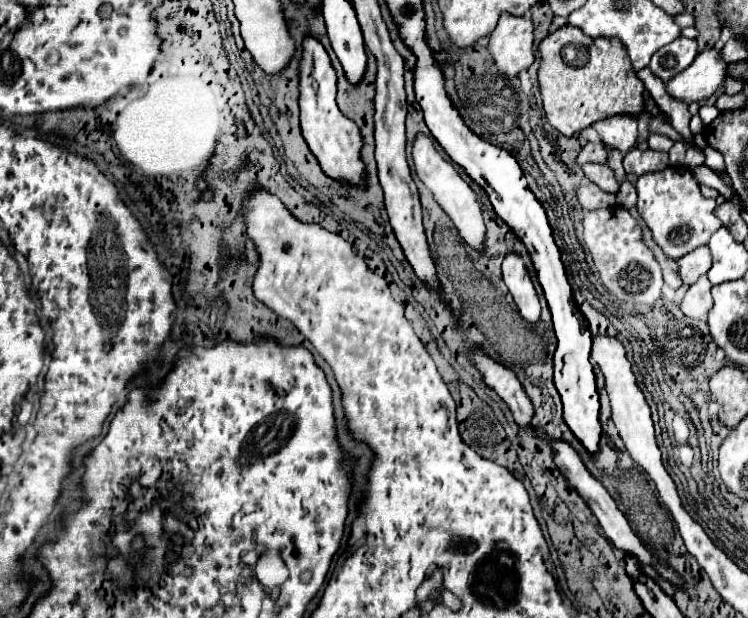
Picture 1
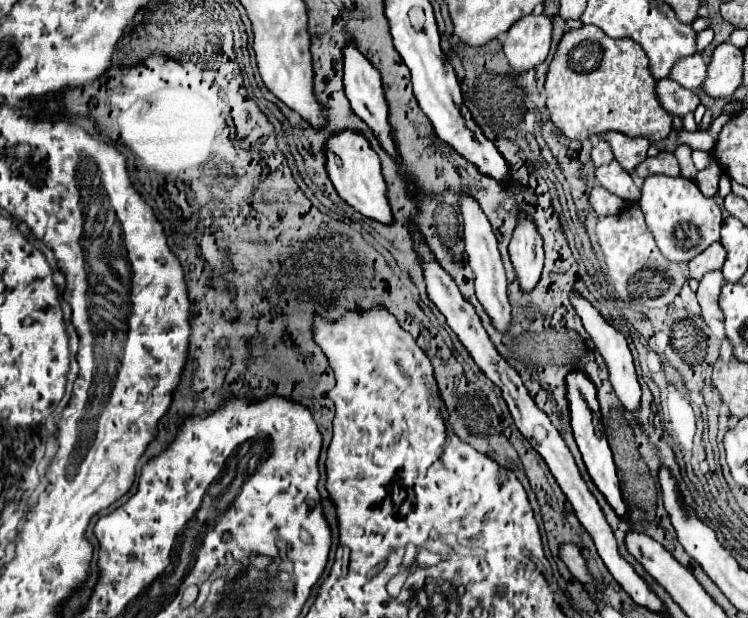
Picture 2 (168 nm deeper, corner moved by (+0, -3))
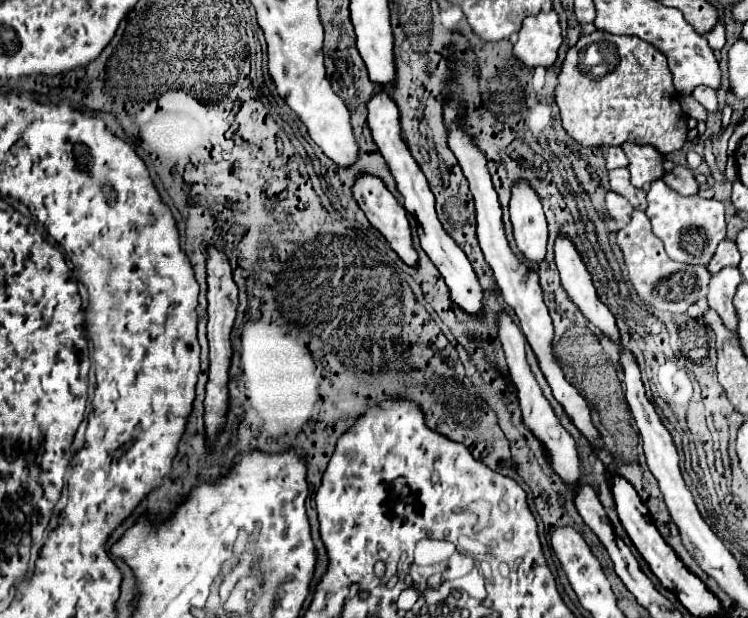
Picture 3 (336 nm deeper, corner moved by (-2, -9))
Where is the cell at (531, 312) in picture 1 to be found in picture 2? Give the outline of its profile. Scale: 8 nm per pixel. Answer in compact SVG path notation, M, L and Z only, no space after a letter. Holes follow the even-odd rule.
M519 217L513 239L509 243L509 255L523 291L531 291L539 281L545 261L543 237L539 235L533 217Z

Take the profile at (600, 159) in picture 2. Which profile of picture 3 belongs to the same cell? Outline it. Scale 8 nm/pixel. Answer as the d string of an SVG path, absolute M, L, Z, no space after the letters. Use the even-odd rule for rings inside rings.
M609 147L607 155L605 155L605 161L607 161L607 169L617 169L617 167L627 167L627 157L625 153L621 151L621 147Z

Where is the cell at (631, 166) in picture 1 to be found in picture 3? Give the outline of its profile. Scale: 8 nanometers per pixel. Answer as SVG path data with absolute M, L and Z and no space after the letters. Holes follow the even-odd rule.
M677 165L673 171L665 171L661 177L671 189L675 189L679 195L695 195L697 193L697 181L695 173L687 167Z

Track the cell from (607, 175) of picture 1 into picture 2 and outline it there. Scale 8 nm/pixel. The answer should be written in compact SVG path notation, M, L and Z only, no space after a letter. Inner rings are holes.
M617 161L597 167L595 177L597 177L599 185L603 185L605 189L609 189L611 193L619 195L625 201L639 201L641 199L641 189L633 183L629 173L619 167Z

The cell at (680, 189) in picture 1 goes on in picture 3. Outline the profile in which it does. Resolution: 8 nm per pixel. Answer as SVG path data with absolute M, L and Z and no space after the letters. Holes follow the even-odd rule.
M661 179L653 181L651 187L649 187L649 193L647 193L647 217L651 219L651 225L653 225L653 233L663 241L665 245L665 251L667 255L673 259L673 261L679 261L679 263L689 263L689 265L707 265L717 249L717 245L725 239L725 207L721 201L717 199L701 199L699 195L693 195L693 197L683 197L679 193L675 193L673 189L669 189Z

